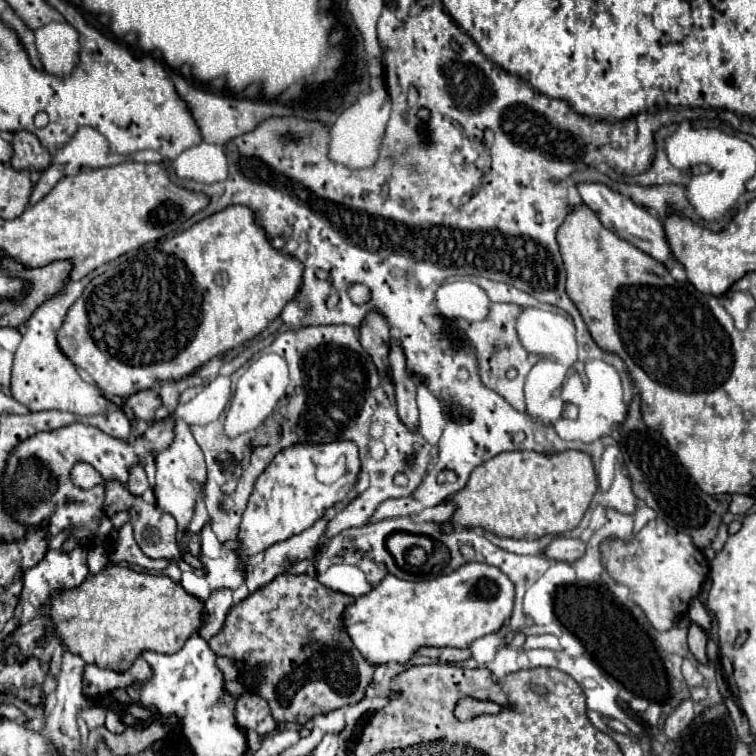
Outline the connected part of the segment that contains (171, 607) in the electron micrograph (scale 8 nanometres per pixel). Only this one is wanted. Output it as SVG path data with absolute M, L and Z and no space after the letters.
M110 565L96 575L90 575L80 587L62 589L50 597L50 603L48 603L50 623L44 629L40 645L44 647L56 631L58 641L70 653L80 655L86 663L96 665L100 669L112 669L122 673L122 671L128 671L134 659L146 649L156 653L176 653L186 643L186 639L200 629L204 619L202 607L204 603L188 595L180 583L174 583L166 575L138 573L128 567Z

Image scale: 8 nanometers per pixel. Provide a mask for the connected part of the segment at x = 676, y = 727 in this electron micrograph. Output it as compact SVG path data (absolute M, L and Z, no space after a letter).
M688 699L670 717L666 717L666 721L664 721L664 735L668 735L670 739L678 739L686 731L686 727L694 721L694 717L696 717L694 703Z

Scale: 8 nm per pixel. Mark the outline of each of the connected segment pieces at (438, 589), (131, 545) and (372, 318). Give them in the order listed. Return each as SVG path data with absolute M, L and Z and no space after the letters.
M466 563L462 565L460 569L448 573L448 575L438 575L434 579L424 579L424 581L402 581L394 575L386 575L370 593L358 597L344 613L342 613L342 621L344 621L344 627L346 627L346 633L350 635L354 647L362 653L362 657L370 663L370 665L386 665L390 661L394 663L406 663L410 661L410 657L420 649L420 647L458 647L458 649L464 649L464 647L470 647L476 639L484 637L484 635L490 635L490 633L496 633L512 615L512 605L514 605L514 587L512 587L512 581L496 567L492 565L486 565L486 563Z
M126 523L122 525L122 529L118 531L118 539L116 539L116 551L108 553L112 563L132 563L132 565L140 565L146 569L166 569L168 567L168 559L150 559L146 557L140 547L134 541L134 533L132 533L132 525Z
M368 315L368 319L364 319L364 327L360 327L360 343L372 357L378 371L382 375L388 375L390 327L384 323L384 319L380 319L380 315Z

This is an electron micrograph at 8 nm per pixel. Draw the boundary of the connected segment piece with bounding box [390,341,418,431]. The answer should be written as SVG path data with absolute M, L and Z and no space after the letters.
M392 341L390 355L390 373L396 381L396 405L400 421L410 429L418 431L418 407L416 407L416 385L412 383L412 375L404 371L404 355L400 355L400 347Z

